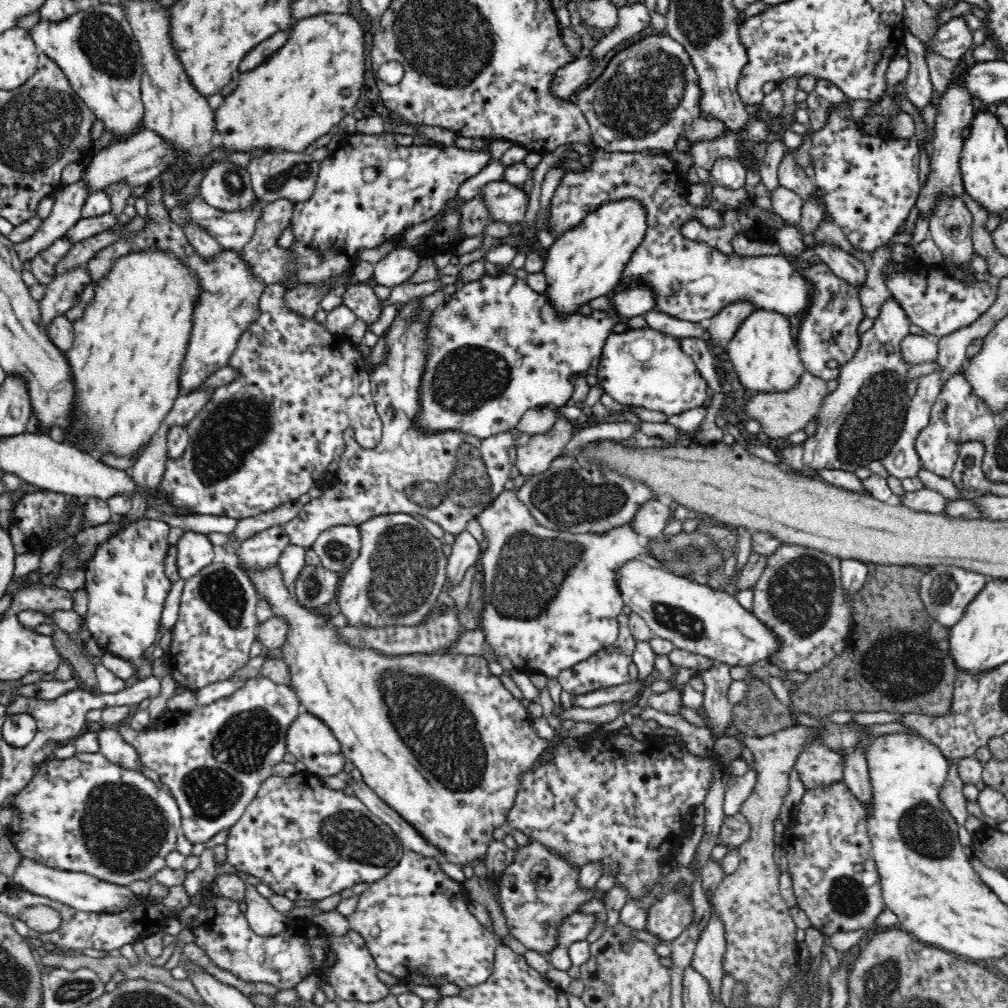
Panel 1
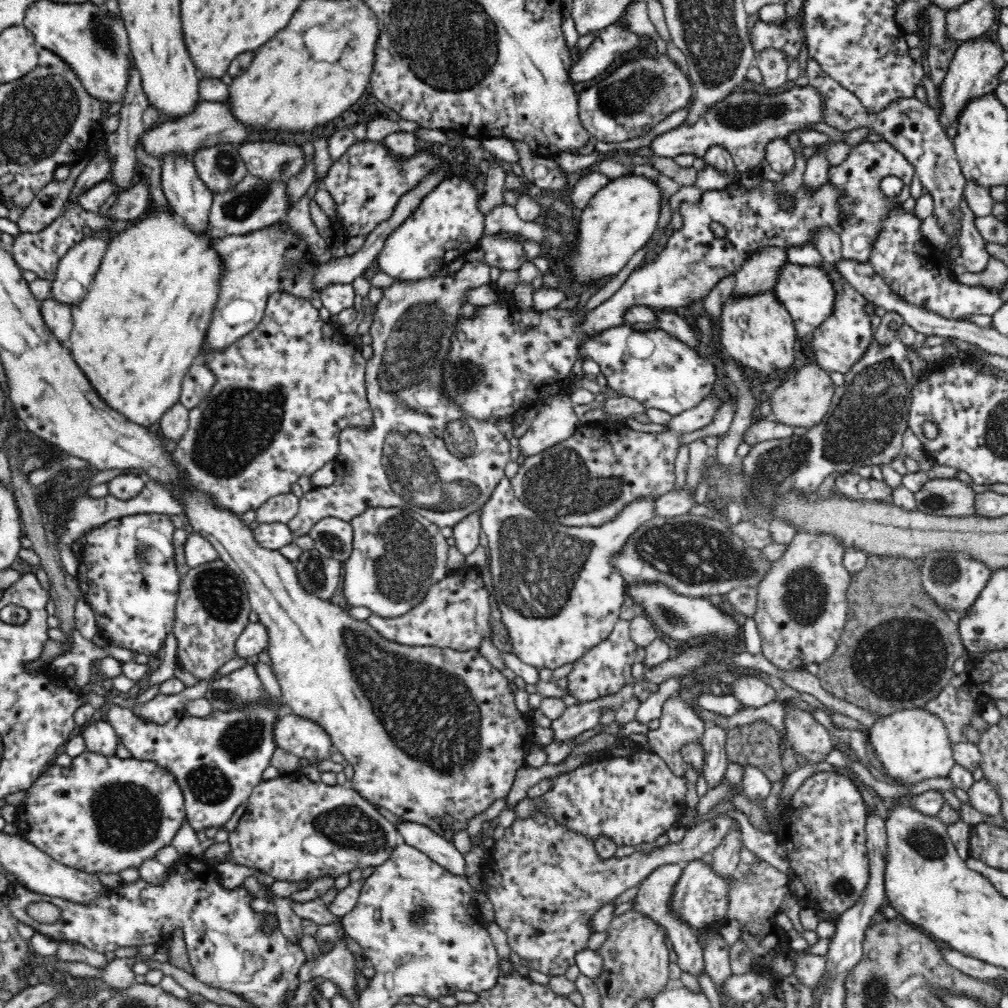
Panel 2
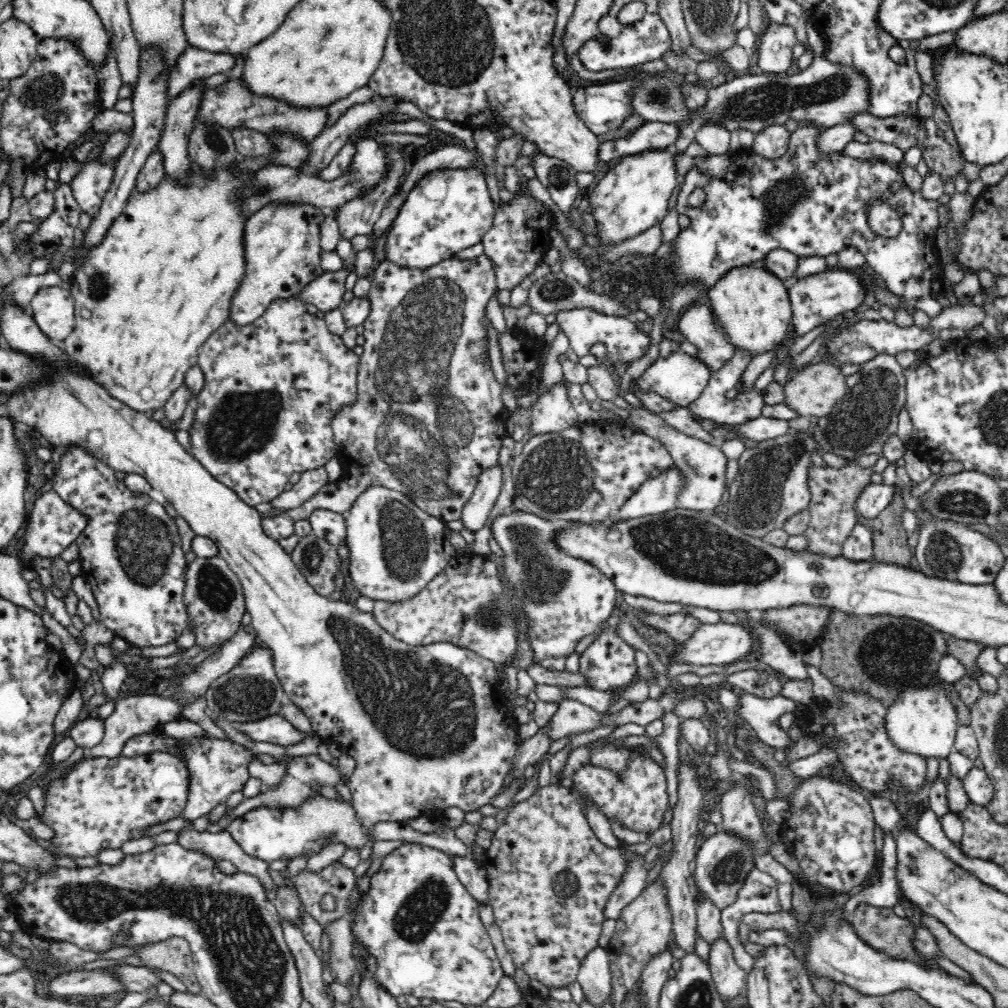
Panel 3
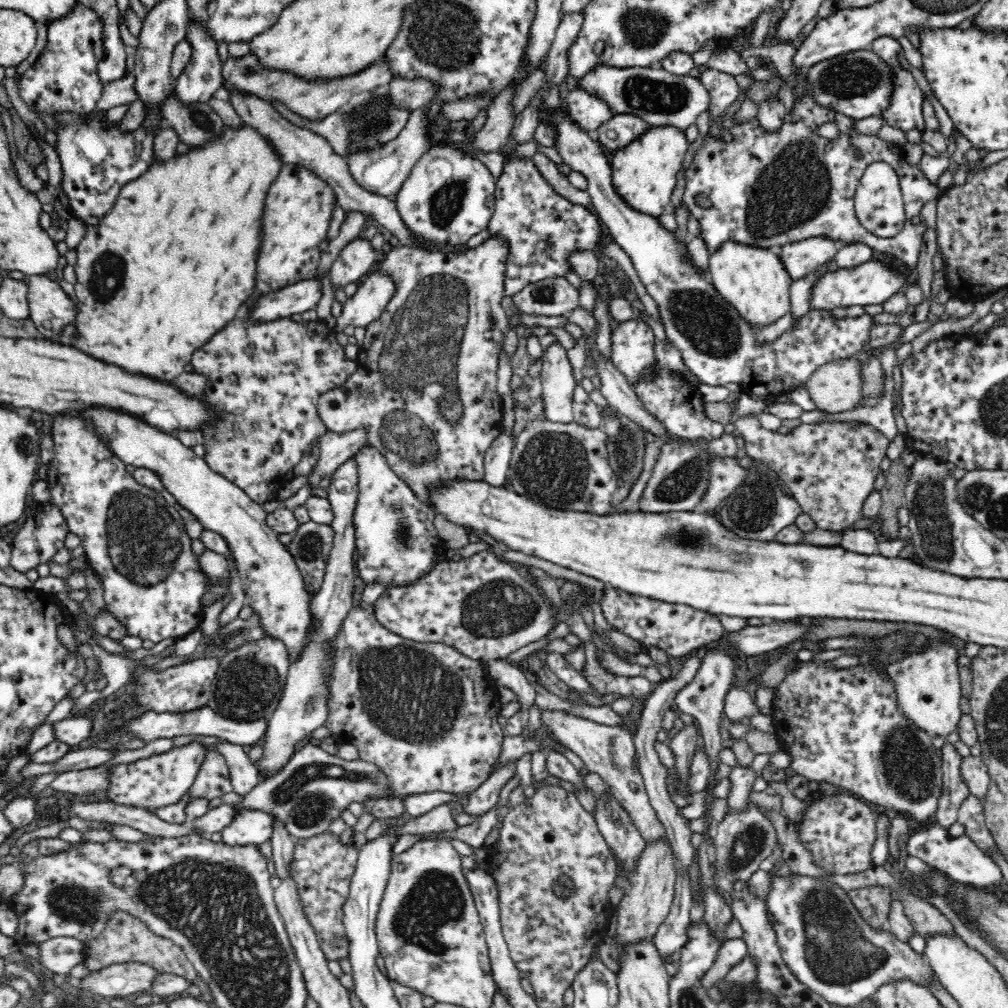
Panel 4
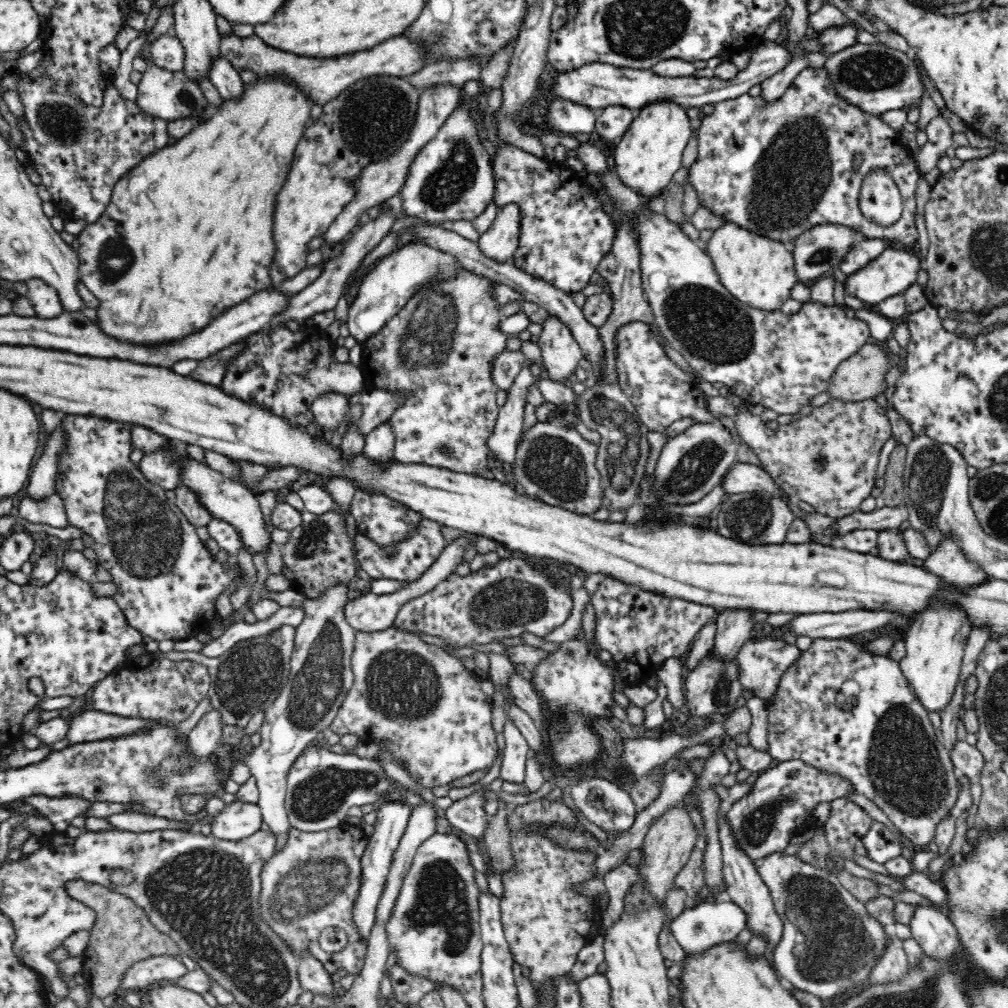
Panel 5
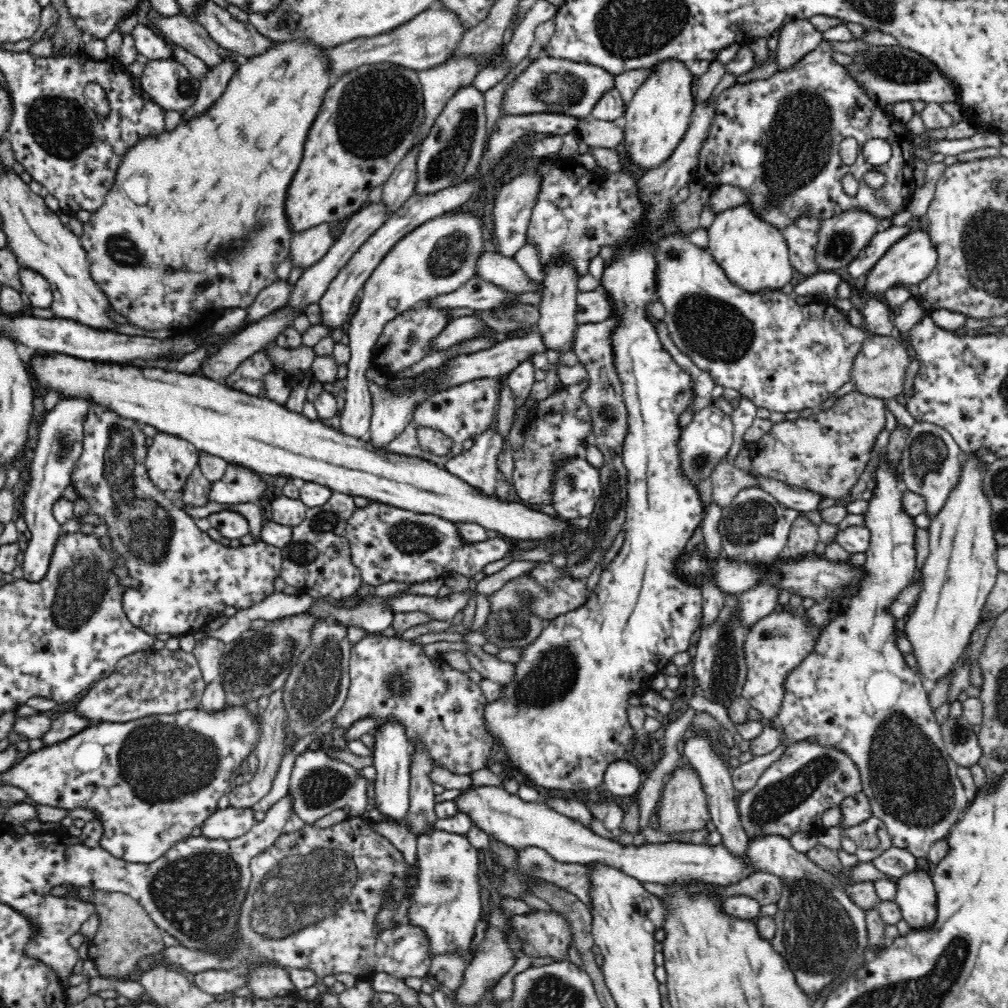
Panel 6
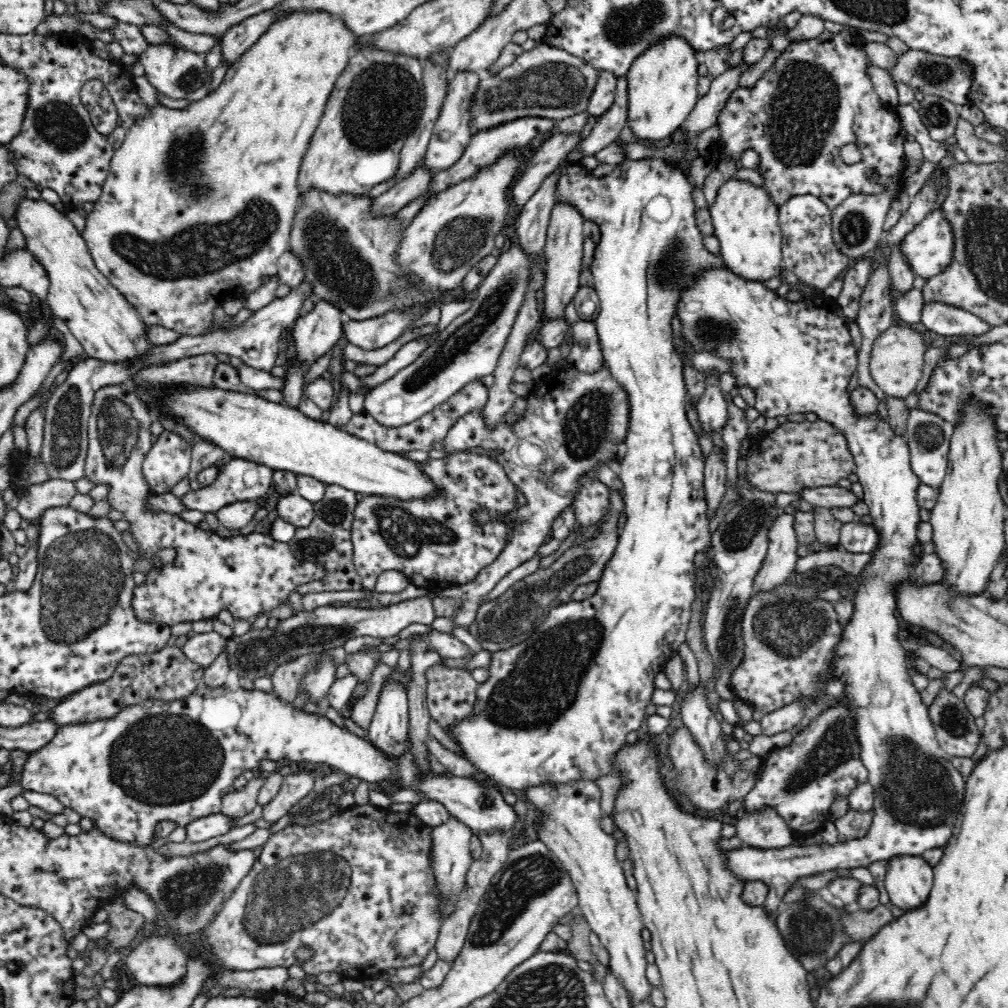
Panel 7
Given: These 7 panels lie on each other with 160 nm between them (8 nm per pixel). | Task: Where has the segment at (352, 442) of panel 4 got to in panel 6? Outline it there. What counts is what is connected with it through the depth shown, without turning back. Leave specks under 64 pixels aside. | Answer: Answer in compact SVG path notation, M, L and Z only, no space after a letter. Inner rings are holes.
M531 328L531 333L525 337L506 337L502 342L498 342L492 345L486 350L470 354L457 355L452 360L442 364L440 368L434 371L432 376L425 376L424 374L418 374L414 377L400 377L400 378L389 378L388 382L382 389L394 393L394 395L403 395L404 393L413 393L418 389L422 391L430 391L430 394L436 394L465 382L476 380L478 378L491 378L498 379L503 384L505 378L524 361L528 361L533 352L544 352L544 339L542 335L537 332L534 328Z

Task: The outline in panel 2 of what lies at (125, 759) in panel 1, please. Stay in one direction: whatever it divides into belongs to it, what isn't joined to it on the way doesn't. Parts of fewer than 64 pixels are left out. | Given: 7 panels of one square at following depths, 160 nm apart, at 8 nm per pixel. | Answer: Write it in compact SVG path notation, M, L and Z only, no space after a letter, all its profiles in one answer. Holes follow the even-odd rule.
M108 721L88 723L79 733L85 738L88 751L112 758L118 757L116 749L120 740Z

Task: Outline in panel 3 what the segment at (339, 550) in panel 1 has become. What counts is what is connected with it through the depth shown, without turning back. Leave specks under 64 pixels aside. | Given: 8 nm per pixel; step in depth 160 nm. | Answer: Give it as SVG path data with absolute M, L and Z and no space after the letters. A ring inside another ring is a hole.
M315 510L309 518L313 534L332 543L336 550L347 538L345 518L329 510Z

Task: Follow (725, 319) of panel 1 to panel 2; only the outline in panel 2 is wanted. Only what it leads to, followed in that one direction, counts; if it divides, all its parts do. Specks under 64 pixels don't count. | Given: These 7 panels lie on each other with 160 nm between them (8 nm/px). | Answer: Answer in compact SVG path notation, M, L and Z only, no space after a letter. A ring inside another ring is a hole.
M763 247L752 254L736 271L732 299L750 298L771 291L777 284L780 268L786 264L786 251L781 247Z

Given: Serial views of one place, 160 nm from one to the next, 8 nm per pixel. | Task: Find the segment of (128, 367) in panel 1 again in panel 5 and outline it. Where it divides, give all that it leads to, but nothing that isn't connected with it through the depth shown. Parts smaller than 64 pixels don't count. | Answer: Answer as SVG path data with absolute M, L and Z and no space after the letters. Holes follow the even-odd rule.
M259 79L255 85L245 86L243 97L239 101L224 101L220 108L211 111L208 120L192 129L184 138L178 140L174 146L167 146L154 156L146 158L134 170L130 170L114 187L112 200L102 218L95 223L87 223L84 230L77 236L79 242L78 268L80 281L100 298L96 314L100 330L110 338L124 338L124 342L142 344L142 346L156 346L164 343L173 343L182 340L195 332L200 332L208 326L217 316L226 312L234 305L253 294L270 289L272 258L274 258L274 239L272 239L272 222L275 216L276 196L290 171L291 162L297 144L300 143L305 127L311 115L316 112L310 99L304 97L298 87L290 85L286 79Z

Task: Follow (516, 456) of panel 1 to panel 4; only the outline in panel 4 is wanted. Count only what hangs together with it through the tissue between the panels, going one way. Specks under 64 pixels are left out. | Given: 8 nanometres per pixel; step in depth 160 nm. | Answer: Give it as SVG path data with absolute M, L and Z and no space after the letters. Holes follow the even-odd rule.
M553 343L543 354L541 370L541 398L543 419L562 424L574 421L572 394L576 381L566 350L560 343Z

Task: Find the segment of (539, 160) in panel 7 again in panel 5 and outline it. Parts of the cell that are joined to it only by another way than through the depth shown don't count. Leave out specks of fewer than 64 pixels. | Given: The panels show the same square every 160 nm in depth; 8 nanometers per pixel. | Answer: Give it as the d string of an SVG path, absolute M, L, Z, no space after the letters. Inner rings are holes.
M516 204L504 206L490 228L479 236L476 244L480 253L496 263L511 261L519 244L520 222L520 208Z

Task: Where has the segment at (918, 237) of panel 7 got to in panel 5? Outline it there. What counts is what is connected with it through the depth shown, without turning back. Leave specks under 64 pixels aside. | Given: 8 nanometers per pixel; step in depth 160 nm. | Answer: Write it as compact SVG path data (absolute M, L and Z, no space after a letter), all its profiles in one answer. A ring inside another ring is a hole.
M888 247L882 251L880 256L868 262L864 268L848 275L846 283L842 284L846 295L858 298L866 305L878 304L892 295L903 294L914 282L917 282L921 267L922 264L920 264L920 257L918 257L916 249L906 250L906 248Z

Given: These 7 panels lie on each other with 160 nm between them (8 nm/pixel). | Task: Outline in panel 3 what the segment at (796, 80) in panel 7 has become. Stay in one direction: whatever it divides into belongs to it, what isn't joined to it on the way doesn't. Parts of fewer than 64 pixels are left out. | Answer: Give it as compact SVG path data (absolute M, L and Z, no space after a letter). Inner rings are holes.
M801 123L791 134L788 155L778 160L763 158L752 149L731 154L730 172L726 180L711 180L709 176L701 174L698 168L692 168L686 176L684 186L674 196L675 210L690 218L690 226L682 229L672 240L672 251L668 257L656 257L653 264L648 266L645 276L647 286L651 288L650 292L658 297L667 294L671 296L672 293L677 293L675 289L681 288L689 281L703 286L703 294L698 296L701 298L707 296L722 280L722 276L732 270L738 270L741 266L760 263L770 250L784 249L799 257L825 257L828 254L837 254L848 246L854 246L865 256L865 266L870 268L875 277L892 293L903 296L910 302L924 297L936 298L934 284L940 282L940 275L943 273L943 263L935 246L936 231L940 226L938 202L928 202L920 192L913 194L908 188L892 193L890 187L897 181L902 181L903 176L889 164L854 160L843 156L842 152L819 156L818 134L825 129ZM697 188L704 191L706 200L701 206L693 208L688 204L688 197ZM874 204L889 204L899 214L902 228L896 236L880 236L870 228L868 214Z

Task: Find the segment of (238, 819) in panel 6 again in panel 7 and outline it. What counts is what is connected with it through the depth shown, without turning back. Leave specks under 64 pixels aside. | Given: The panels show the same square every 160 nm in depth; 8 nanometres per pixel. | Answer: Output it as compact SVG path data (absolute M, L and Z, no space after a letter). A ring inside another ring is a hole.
M222 811L207 817L197 818L187 826L187 839L192 842L204 842L228 834L235 826L237 818L226 816Z

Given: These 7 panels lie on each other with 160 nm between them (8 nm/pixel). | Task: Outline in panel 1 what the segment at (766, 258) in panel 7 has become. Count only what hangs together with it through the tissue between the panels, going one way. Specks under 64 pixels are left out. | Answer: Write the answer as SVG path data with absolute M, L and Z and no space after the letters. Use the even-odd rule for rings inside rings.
M764 309L754 310L738 327L734 338L728 343L727 353L735 374L747 390L760 393L791 391L806 372L796 346L790 321L786 315Z

